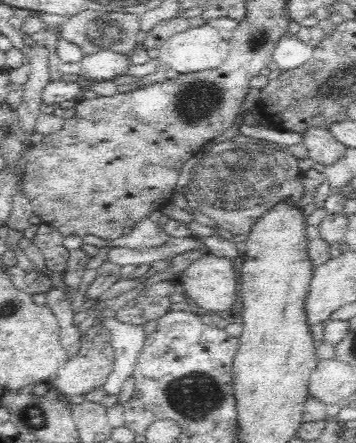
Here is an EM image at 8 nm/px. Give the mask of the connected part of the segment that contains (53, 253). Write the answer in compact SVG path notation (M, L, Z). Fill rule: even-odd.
M46 223L39 224L33 241L44 256L44 272L62 276L66 271L70 249L64 246L64 238L64 234L58 228Z

